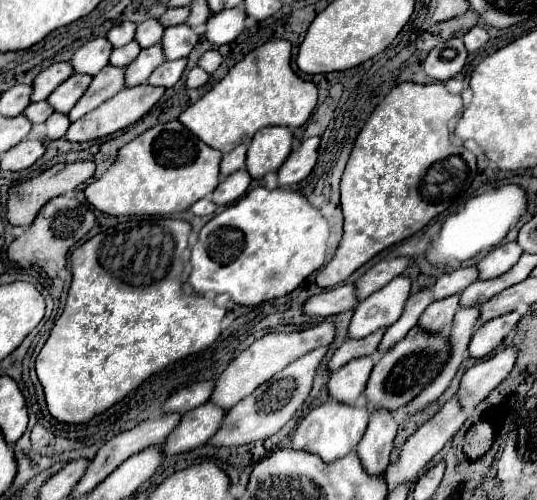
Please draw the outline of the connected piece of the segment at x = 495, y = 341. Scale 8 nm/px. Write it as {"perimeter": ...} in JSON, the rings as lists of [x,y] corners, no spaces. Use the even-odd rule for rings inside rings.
{"perimeter":[[[519,312],[513,314],[505,314],[501,318],[495,318],[493,322],[481,324],[469,344],[469,356],[471,358],[483,358],[487,354],[491,354],[501,342],[503,338],[511,332],[511,328],[519,322]]]}

